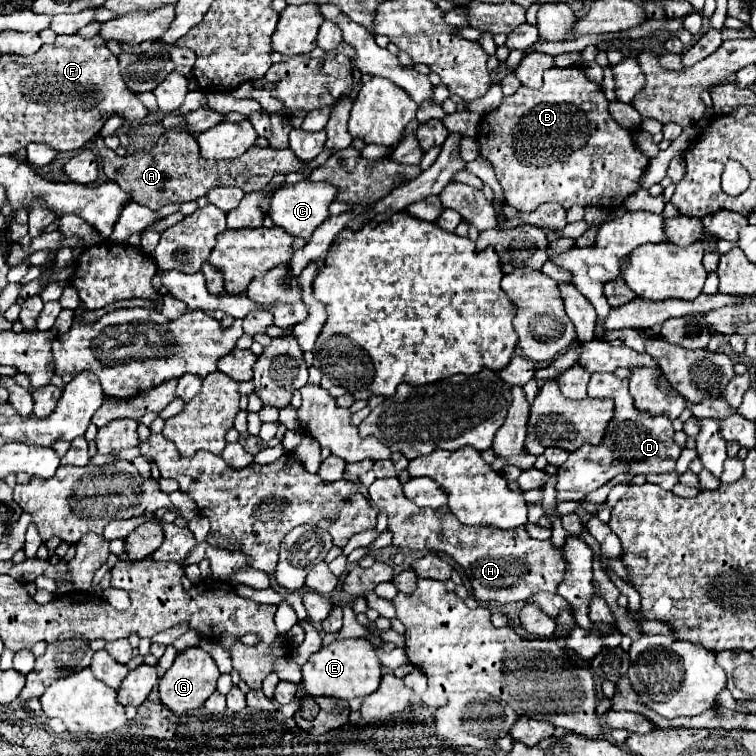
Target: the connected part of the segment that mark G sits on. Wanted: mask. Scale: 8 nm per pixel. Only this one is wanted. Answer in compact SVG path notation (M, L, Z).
M191 647L175 657L175 663L171 669L159 679L159 697L165 707L169 707L175 715L187 713L191 709L203 707L203 703L215 693L217 689L217 679L219 679L219 669L211 655L203 651L201 647Z

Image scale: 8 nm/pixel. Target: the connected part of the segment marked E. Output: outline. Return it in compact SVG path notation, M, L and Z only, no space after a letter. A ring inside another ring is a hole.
M337 639L327 647L321 647L309 657L301 667L303 671L303 691L309 697L335 697L335 699L353 699L367 697L377 691L381 681L381 661L367 639Z

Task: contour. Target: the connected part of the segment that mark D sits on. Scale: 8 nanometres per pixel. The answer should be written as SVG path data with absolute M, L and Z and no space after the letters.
M593 373L589 381L589 397L613 397L617 405L617 417L611 419L607 435L601 445L583 445L559 469L557 491L583 491L591 493L611 481L619 473L647 475L647 473L671 473L681 455L679 445L673 441L673 427L665 415L649 417L633 409L633 397L629 393L629 381L619 379L613 373Z

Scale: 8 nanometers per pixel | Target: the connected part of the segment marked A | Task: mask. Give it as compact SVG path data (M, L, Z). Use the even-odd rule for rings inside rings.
M167 129L159 137L159 143L153 149L139 151L127 157L117 157L115 151L105 147L101 137L93 139L93 145L99 151L105 175L111 181L115 181L123 191L127 191L135 203L141 203L153 211L161 209L167 203L195 201L207 195L211 187L239 187L245 193L261 191L269 185L273 175L303 171L307 165L299 161L291 149L273 149L273 147L251 147L237 159L227 159L221 163L217 163L215 159L209 161L199 155L195 135L181 129Z

